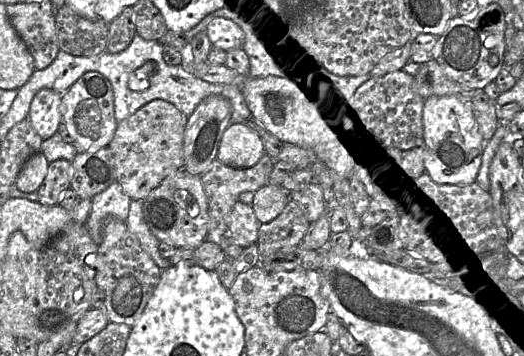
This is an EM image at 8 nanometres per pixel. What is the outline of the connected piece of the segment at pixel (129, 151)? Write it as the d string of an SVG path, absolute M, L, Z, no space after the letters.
M155 99L118 123L108 147L114 160L115 180L131 199L143 201L168 175L183 169L187 119L174 104Z

